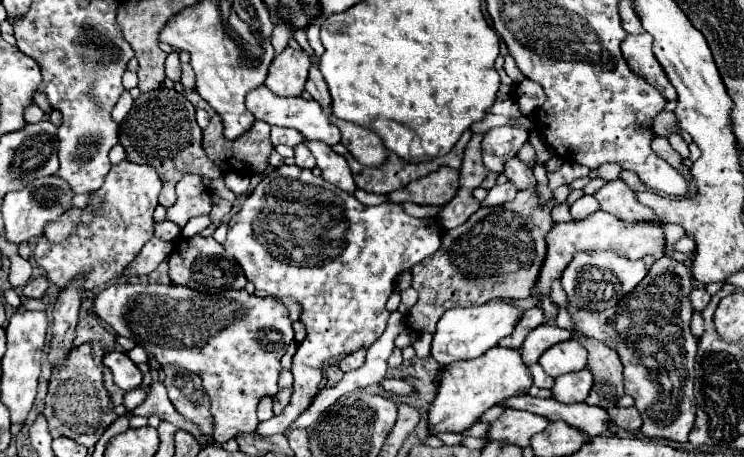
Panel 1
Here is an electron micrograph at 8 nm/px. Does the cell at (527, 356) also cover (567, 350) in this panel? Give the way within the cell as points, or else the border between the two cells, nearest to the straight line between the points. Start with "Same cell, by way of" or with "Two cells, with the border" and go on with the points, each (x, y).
Two cells, with the border (538, 362), (544, 351), (553, 347), (556, 343), (572, 338)

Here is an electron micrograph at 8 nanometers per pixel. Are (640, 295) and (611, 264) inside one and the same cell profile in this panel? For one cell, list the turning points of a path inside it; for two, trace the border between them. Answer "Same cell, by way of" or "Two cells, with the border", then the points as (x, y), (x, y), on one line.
Two cells, with the border (570, 303), (578, 309), (613, 309), (646, 277), (649, 270)

